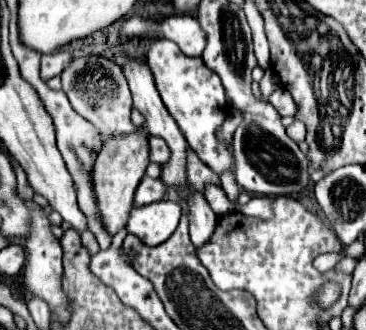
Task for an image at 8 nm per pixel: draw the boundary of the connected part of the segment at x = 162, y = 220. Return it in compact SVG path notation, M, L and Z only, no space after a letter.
M171 200L133 208L127 220L127 232L135 234L147 246L159 246L175 232L179 216L181 208Z

